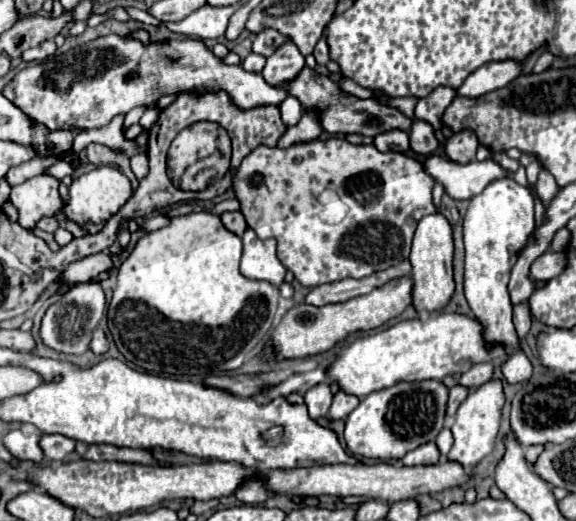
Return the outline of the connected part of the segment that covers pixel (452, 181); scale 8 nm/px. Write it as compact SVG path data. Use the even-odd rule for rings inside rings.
M430 156L424 166L428 168L428 174L436 182L440 182L444 190L456 200L468 200L480 194L490 182L510 176L510 172L494 160L472 160L466 164L458 164L448 158Z

